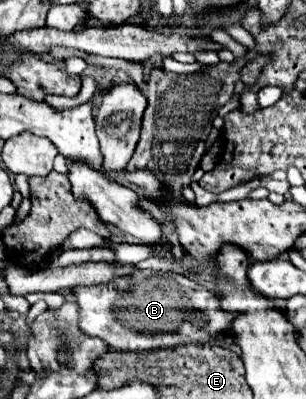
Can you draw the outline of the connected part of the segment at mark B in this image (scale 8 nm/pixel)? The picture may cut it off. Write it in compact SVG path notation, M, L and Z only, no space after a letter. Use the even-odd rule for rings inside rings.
M137 269L133 275L119 277L107 285L77 287L75 297L81 313L79 327L87 335L103 339L115 351L153 351L187 343L213 343L217 333L229 331L231 319L235 319L235 313L223 311L219 307L219 297L215 297L211 291L205 291L205 287L201 287L195 279L177 273L155 275L151 269Z

